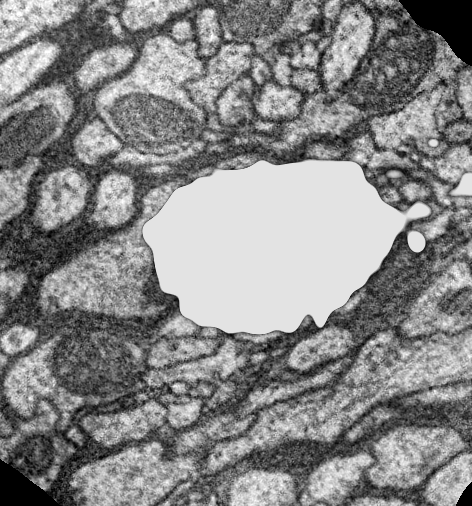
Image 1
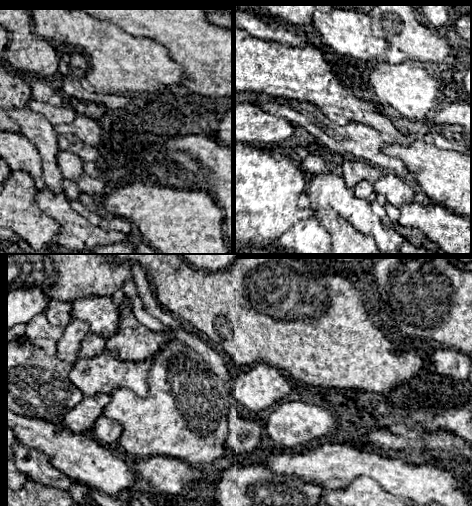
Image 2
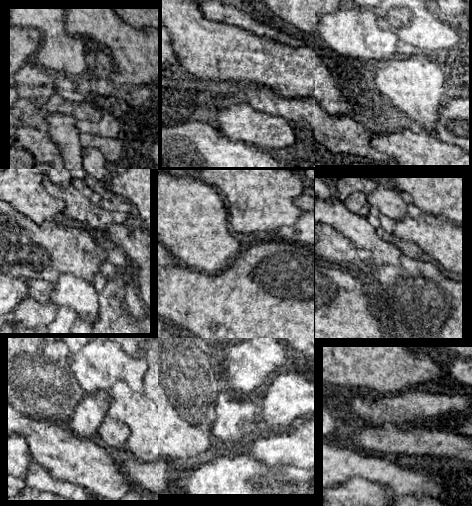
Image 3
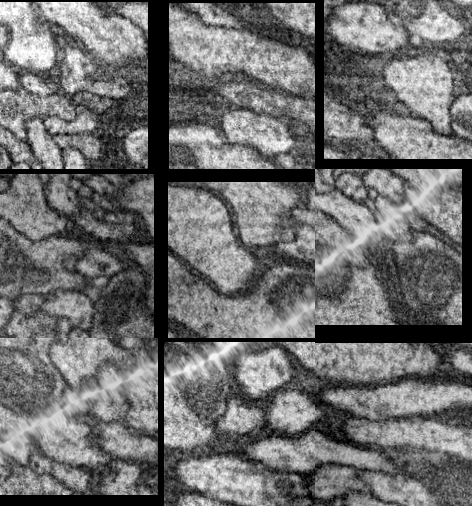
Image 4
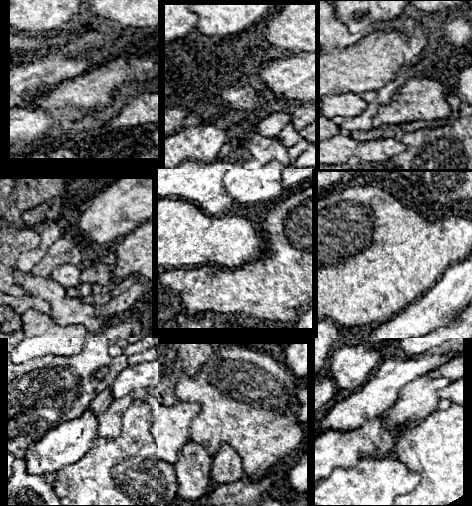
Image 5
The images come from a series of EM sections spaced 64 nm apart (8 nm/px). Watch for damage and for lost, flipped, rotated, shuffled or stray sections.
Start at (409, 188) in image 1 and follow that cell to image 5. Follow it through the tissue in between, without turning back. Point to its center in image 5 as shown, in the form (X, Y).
(69, 275)

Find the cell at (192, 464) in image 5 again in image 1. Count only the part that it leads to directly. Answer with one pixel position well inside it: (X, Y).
(207, 35)

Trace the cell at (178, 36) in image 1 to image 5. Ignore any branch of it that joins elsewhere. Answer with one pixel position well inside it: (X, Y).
(227, 467)

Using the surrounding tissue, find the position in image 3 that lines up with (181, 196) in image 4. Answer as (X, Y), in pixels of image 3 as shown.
(172, 183)

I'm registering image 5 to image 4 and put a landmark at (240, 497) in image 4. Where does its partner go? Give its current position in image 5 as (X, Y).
(366, 457)

